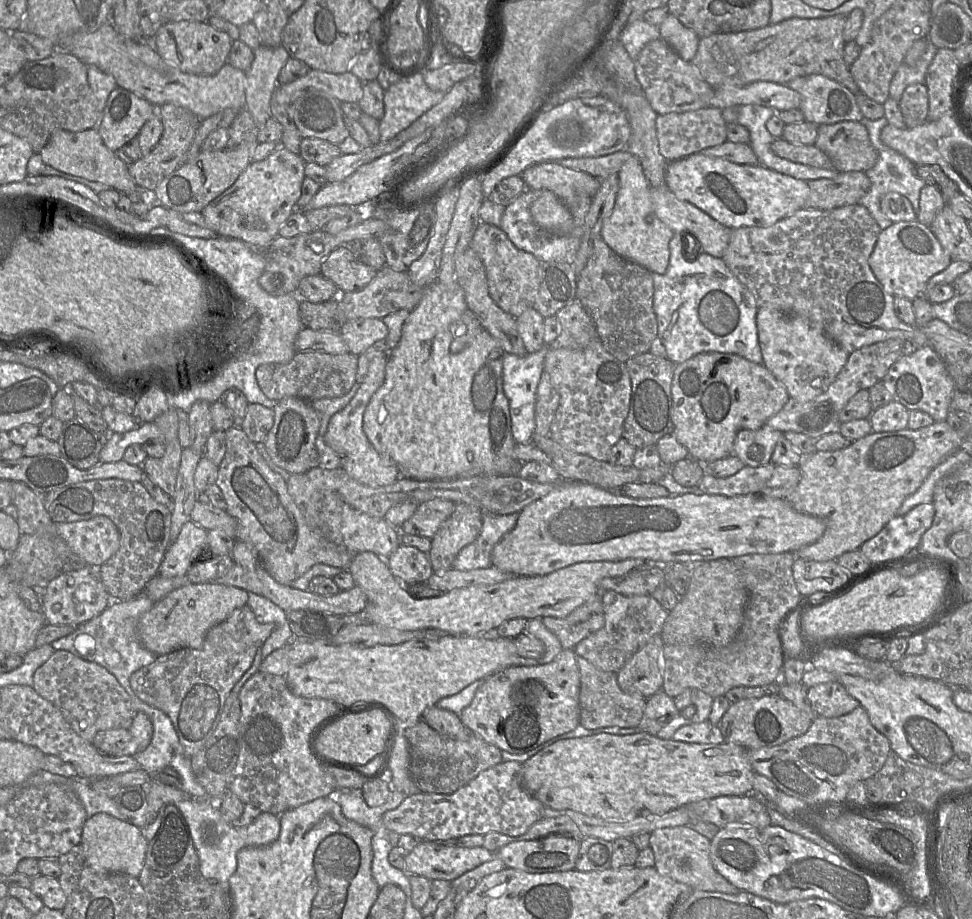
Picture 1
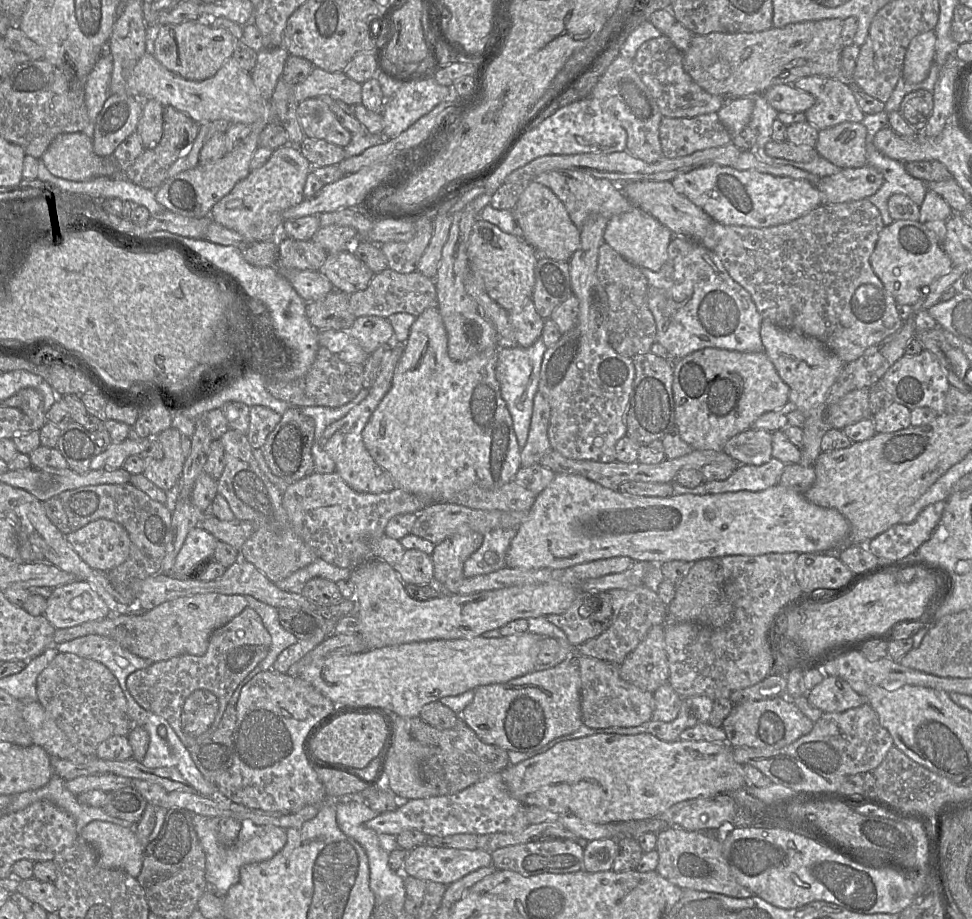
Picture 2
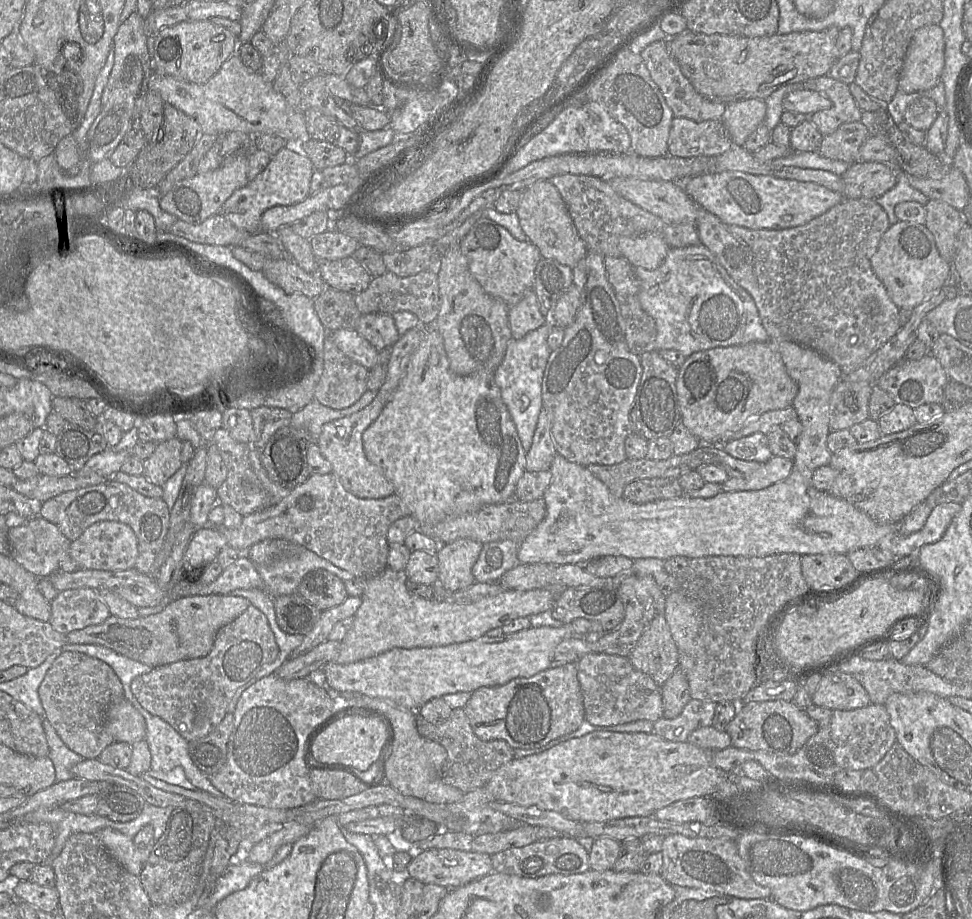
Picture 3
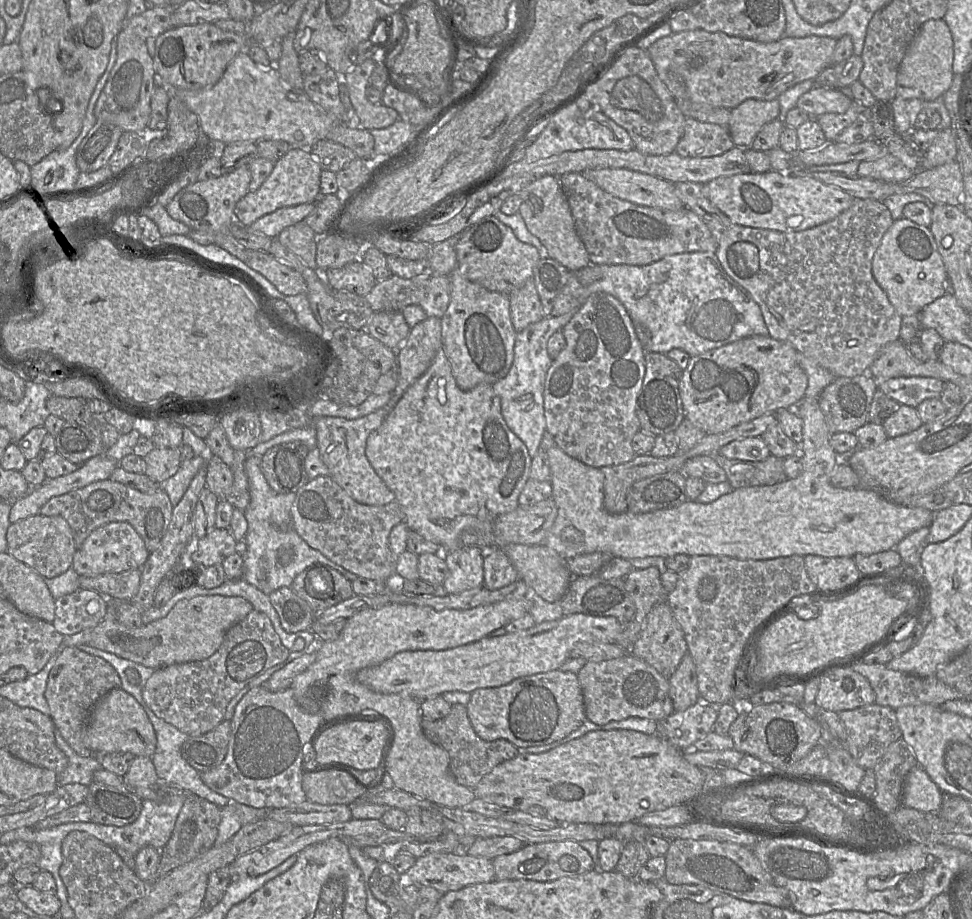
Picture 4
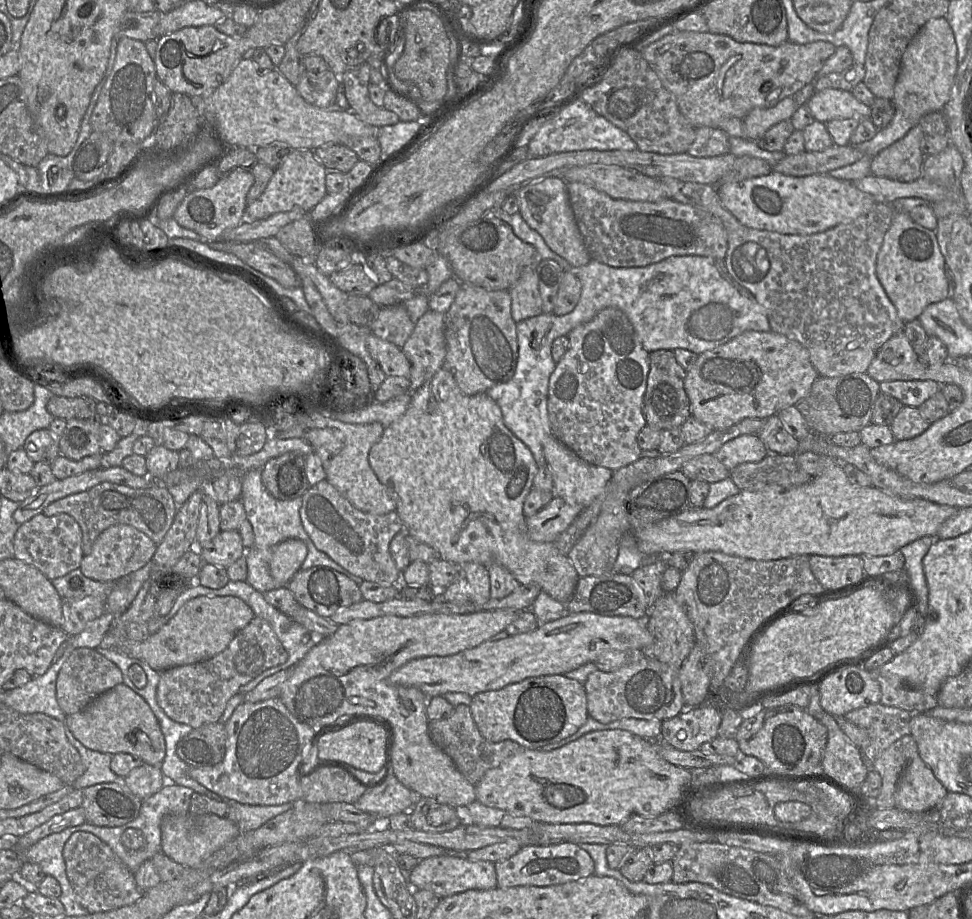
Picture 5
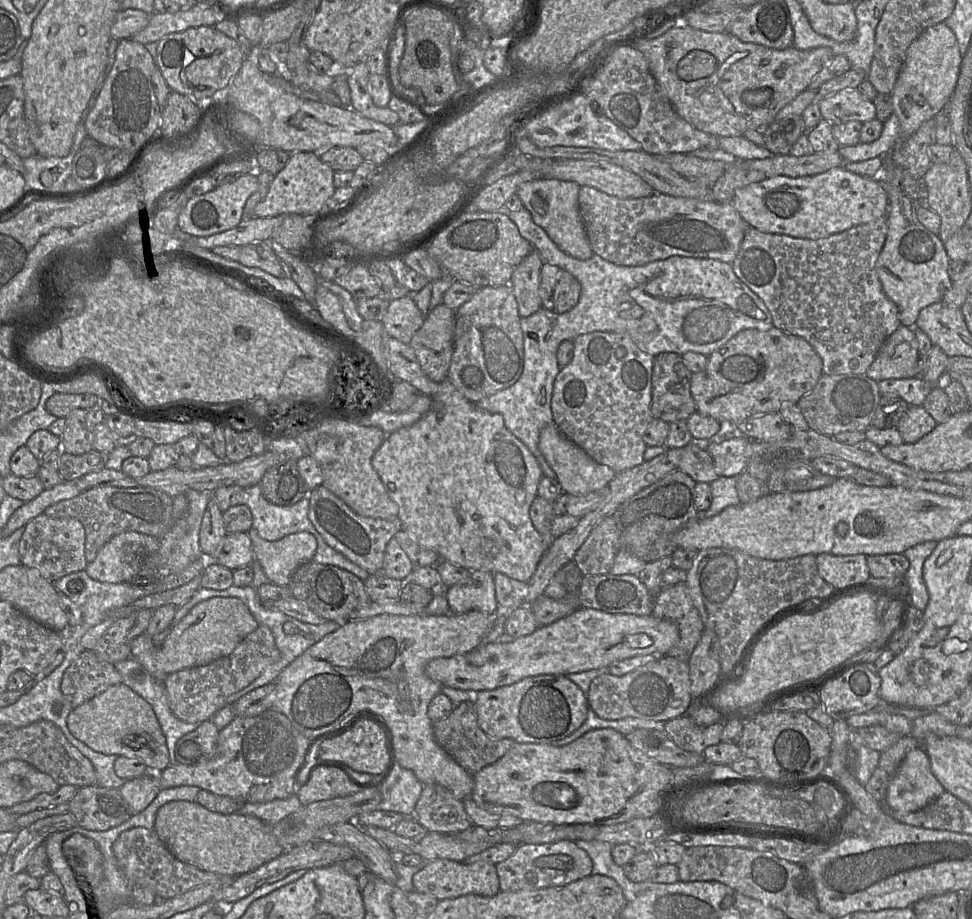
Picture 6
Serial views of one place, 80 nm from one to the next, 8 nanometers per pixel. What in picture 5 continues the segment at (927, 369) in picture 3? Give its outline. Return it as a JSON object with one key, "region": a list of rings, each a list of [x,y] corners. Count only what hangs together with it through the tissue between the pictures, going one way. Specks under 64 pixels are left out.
{"region":[[[930,379],[883,381],[879,383],[881,393],[891,395],[904,406],[916,408],[941,390],[941,387],[939,383]]]}

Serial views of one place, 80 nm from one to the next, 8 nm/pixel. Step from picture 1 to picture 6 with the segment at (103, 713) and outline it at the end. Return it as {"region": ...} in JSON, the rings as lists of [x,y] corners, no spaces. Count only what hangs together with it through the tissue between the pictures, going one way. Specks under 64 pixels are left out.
{"region":[[[84,650],[65,670],[60,689],[76,708],[120,683],[122,676],[113,664],[100,659],[94,650]]]}

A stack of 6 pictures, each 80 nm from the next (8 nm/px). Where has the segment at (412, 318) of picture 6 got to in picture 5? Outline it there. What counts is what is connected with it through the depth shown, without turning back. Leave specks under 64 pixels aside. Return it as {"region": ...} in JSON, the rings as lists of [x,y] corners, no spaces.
{"region":[[[397,304],[381,308],[369,328],[380,339],[402,348],[414,327],[404,305]]]}

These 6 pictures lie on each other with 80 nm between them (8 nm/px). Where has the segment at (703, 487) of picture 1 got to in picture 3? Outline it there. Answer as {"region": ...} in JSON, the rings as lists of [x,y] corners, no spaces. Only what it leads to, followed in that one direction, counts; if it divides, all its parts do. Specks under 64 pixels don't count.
{"region":[[[772,456],[750,476],[745,478],[730,477],[721,484],[722,492],[761,490],[786,479],[792,469],[793,459]]]}

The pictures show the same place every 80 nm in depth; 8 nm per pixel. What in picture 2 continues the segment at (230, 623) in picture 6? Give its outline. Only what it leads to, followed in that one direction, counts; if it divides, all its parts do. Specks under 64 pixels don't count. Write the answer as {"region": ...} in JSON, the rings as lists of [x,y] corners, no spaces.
{"region":[[[205,593],[183,596],[139,614],[109,615],[77,626],[55,629],[53,641],[56,645],[97,634],[113,639],[129,652],[153,662],[183,654],[202,656],[207,651],[212,632],[240,614],[247,606],[245,595],[240,594]]]}

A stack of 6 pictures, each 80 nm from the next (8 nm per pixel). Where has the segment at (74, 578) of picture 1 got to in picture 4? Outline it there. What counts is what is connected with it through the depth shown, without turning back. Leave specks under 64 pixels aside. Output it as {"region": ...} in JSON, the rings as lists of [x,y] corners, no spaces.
{"region":[[[79,589],[55,600],[52,622],[62,635],[71,636],[87,628],[94,628],[108,612],[108,598],[94,590]]]}

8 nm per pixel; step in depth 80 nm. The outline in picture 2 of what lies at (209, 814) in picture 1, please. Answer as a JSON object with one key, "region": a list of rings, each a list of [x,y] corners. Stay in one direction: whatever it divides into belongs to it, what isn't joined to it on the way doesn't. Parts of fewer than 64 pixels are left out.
{"region":[[[199,814],[193,816],[193,826],[197,833],[198,839],[202,845],[205,853],[205,880],[208,885],[211,885],[215,889],[215,895],[225,896],[231,886],[236,884],[240,878],[240,868],[246,864],[263,862],[274,857],[286,844],[287,835],[286,830],[272,825],[258,825],[263,827],[260,833],[256,833],[249,839],[237,839],[237,841],[231,846],[223,846],[218,840],[218,822],[219,818],[207,817]]]}

